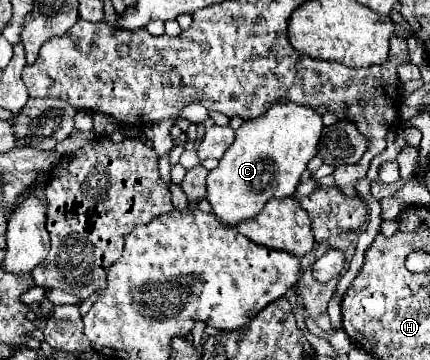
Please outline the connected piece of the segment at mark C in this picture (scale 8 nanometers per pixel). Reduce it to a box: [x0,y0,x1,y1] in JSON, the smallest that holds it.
[207,102,321,228]

